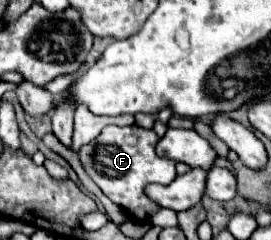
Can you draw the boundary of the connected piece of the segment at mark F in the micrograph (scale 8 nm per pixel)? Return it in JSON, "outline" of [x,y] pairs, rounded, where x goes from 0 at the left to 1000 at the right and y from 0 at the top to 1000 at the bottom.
{"outline":[[[391,525],[354,583],[295,625],[295,675],[325,733],[421,850],[450,858],[450,875],[480,908],[517,925],[531,925],[583,875],[583,858],[531,808],[531,783],[561,758],[627,767],[649,742],[649,683],[635,667],[583,658],[568,633],[576,600],[583,567],[568,542],[539,542],[517,525]]]}

